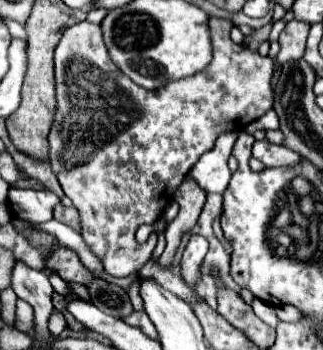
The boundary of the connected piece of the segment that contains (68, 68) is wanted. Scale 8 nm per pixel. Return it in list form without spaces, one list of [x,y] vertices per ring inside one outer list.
[[[210,18],[208,26],[214,48],[214,58],[208,68],[198,72],[198,76],[166,84],[158,90],[144,90],[132,84],[132,80],[110,62],[98,24],[84,20],[66,28],[56,46],[56,114],[48,134],[50,166],[64,194],[80,212],[82,238],[102,260],[104,270],[110,276],[126,278],[130,274],[138,274],[150,260],[156,246],[156,236],[150,236],[144,244],[138,244],[134,238],[138,226],[152,226],[162,216],[174,190],[182,184],[196,160],[214,146],[218,134],[228,130],[244,130],[272,106],[272,58],[262,58],[244,44],[234,44],[230,38],[234,24],[230,20]]]

